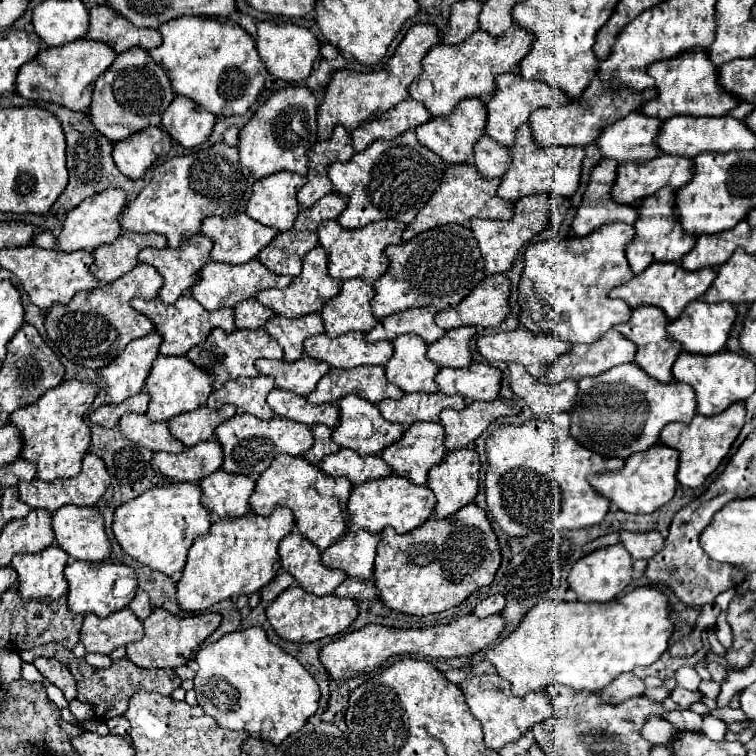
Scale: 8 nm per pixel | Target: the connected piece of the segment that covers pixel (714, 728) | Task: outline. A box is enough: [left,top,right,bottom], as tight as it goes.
[701,716,727,740]

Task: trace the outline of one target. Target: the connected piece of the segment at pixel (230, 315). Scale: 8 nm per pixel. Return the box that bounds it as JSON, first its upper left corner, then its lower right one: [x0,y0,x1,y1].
[131,294,235,356]

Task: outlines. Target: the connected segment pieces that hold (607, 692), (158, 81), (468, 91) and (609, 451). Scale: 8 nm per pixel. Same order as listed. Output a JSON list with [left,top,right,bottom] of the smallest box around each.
[[599,672,645,704],[87,48,175,142],[409,28,535,116],[571,364,695,458]]

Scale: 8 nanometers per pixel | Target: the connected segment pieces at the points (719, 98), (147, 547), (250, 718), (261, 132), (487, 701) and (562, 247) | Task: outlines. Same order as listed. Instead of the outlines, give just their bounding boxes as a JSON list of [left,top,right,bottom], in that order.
[[641,48,739,120],[113,482,211,576],[193,628,321,744],[239,86,317,180],[459,674,553,750],[519,222,635,344]]

